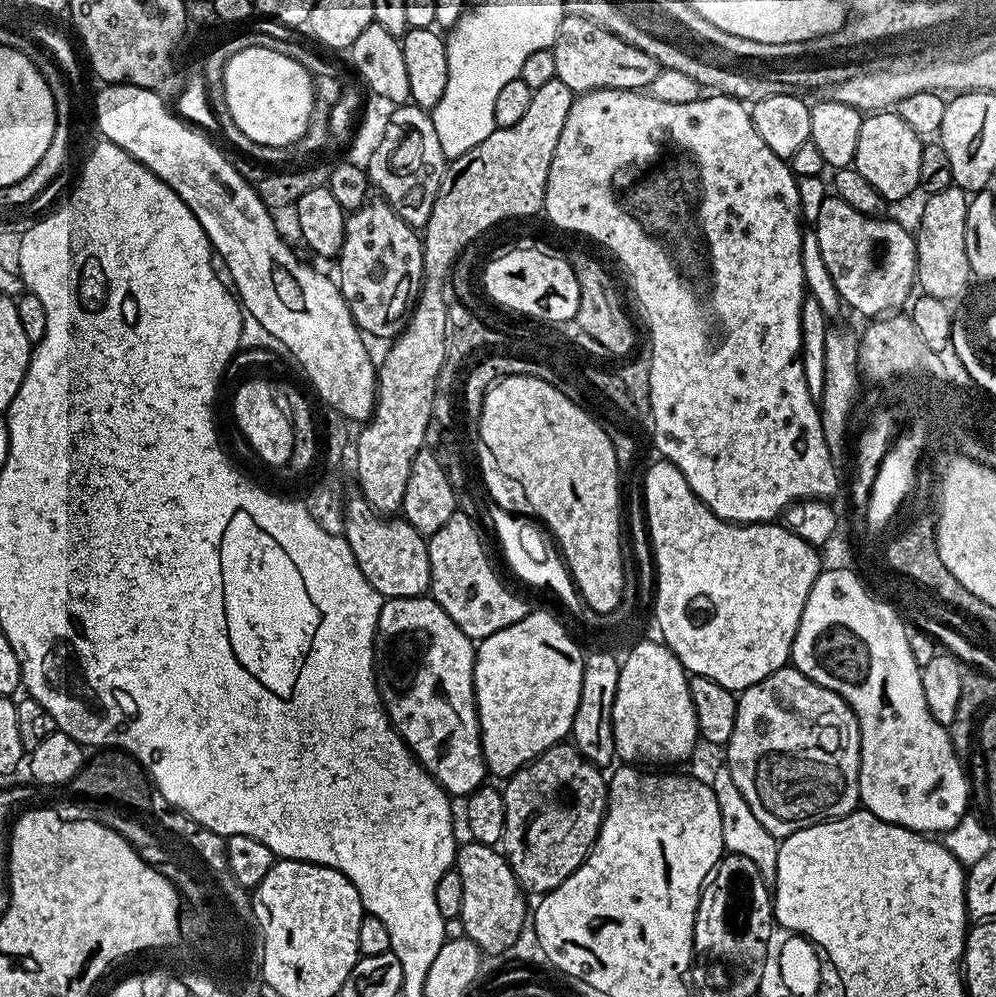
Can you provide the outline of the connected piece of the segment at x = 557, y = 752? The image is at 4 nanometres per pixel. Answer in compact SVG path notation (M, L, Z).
M561 742L550 746L550 750L507 777L505 784L508 785L503 785L502 788L506 802L502 851L525 893L543 894L554 890L562 881L570 878L572 871L588 857L596 835L600 833L604 812L608 808L608 780L600 772L603 771L591 764L575 744Z

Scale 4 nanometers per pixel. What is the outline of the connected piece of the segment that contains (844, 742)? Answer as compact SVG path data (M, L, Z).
M785 666L762 678L754 686L744 689L739 693L736 702L736 721L734 722L734 734L730 734L726 745L726 765L733 775L735 786L742 792L742 797L754 812L754 815L762 826L777 838L783 838L794 834L798 830L808 828L811 824L819 824L821 820L834 820L837 816L849 816L857 811L860 804L860 727L854 710L834 690L826 690L826 686L818 686L806 674L802 674L795 666Z

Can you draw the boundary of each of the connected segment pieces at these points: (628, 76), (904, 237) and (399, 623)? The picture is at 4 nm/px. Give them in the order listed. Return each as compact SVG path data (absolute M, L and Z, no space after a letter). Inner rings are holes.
M565 15L556 31L556 41L552 43L556 79L566 82L574 94L593 92L596 88L651 89L654 78L658 78L661 66L642 54L634 46L626 46L610 30L598 26L581 16Z
M828 194L828 197L816 208L814 231L822 261L825 263L826 270L829 271L841 301L847 307L849 304L854 311L868 316L864 318L880 318L885 314L892 314L903 309L900 307L904 303L904 307L909 303L916 284L916 241L913 233L907 232L892 219L880 219L879 215L867 216L865 212L854 210L854 206L842 202L835 194Z
M393 596L380 605L376 627L376 688L388 714L388 723L404 740L416 761L434 777L449 797L467 798L485 783L486 769L480 745L480 723L474 694L476 644L458 626L438 602L422 596Z

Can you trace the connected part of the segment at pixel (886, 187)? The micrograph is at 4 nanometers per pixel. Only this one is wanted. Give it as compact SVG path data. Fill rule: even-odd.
M877 110L864 116L858 134L858 150L854 167L878 190L885 201L891 202L909 194L918 186L918 166L922 162L922 137L892 110Z

